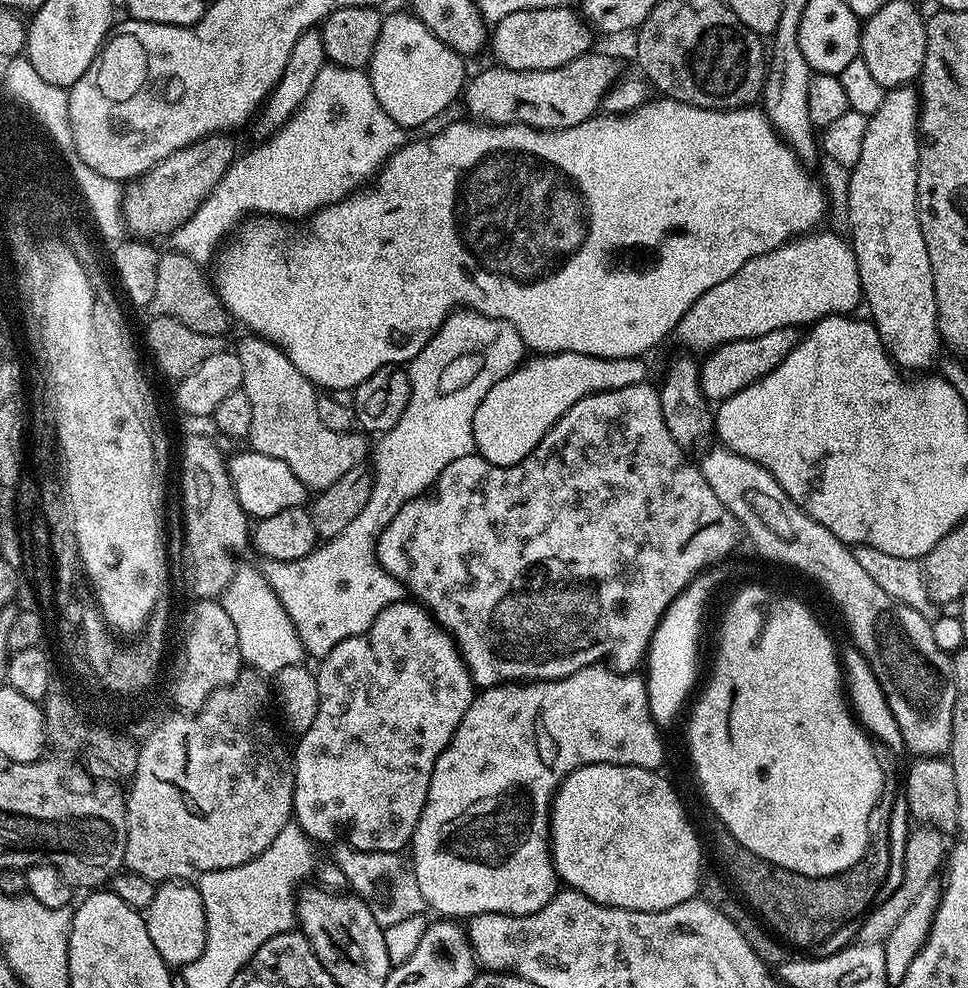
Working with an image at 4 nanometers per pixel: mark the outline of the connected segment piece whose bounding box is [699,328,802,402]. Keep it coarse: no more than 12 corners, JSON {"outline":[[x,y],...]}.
{"outline":[[770,330],[713,348],[699,365],[719,402],[777,368],[801,339]]}

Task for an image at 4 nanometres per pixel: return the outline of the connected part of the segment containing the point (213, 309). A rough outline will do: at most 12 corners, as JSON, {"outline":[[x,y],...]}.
{"outline":[[161,251],[152,316],[224,336],[230,317],[205,269]]}

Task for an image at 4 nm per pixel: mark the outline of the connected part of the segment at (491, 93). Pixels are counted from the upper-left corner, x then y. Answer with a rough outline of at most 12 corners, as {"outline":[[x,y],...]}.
{"outline":[[596,50],[467,81],[476,122],[557,132],[601,111],[618,80]]}

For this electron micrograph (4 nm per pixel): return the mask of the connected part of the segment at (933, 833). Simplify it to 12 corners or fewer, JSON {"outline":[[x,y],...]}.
{"outline":[[916,826],[898,860],[900,885],[864,917],[859,943],[883,945],[937,879],[945,833]]}

